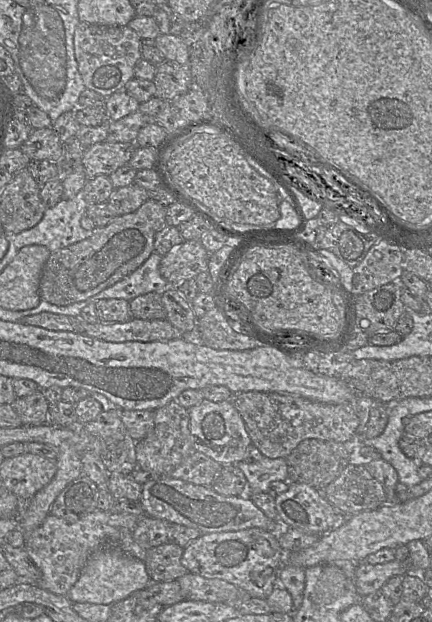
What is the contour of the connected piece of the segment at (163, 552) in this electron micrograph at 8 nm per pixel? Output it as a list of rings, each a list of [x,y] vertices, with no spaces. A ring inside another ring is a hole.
[[[170,541],[147,550],[145,564],[152,582],[170,582],[189,573],[182,563],[184,549]]]

